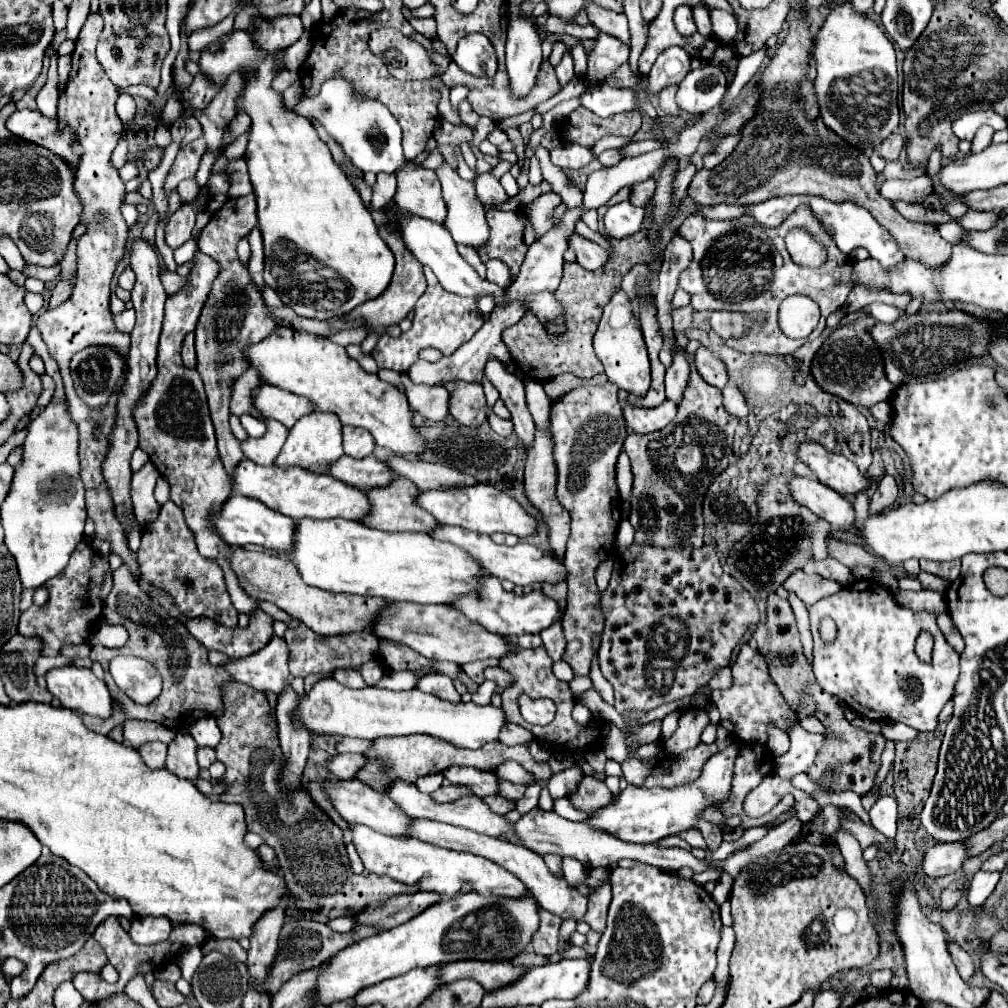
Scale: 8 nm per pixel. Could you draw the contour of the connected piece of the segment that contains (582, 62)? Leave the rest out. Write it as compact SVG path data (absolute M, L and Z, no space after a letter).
M575 44L571 50L571 54L574 62L574 70L577 72L577 76L583 76L585 70L587 70L587 56L585 56L583 46Z

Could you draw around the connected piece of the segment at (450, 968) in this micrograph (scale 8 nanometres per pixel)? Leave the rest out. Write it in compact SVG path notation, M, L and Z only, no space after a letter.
M463 960L445 964L441 972L443 982L455 982L459 978L473 978L477 980L487 992L495 988L503 988L503 984L511 984L511 980L519 980L527 972L525 966L515 966L511 960L503 962L481 962L481 960Z

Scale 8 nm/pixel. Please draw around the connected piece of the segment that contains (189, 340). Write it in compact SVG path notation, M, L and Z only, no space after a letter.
M193 332L185 336L183 348L181 348L181 358L187 368L195 368L195 346L193 346Z

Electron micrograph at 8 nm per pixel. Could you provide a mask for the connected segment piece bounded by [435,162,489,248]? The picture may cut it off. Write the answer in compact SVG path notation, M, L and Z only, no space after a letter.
M443 162L435 170L443 198L447 200L447 230L451 232L457 245L469 244L473 248L481 246L489 238L489 226L485 220L483 204L475 196L475 188L471 182L461 180L457 170L453 170L447 162Z

